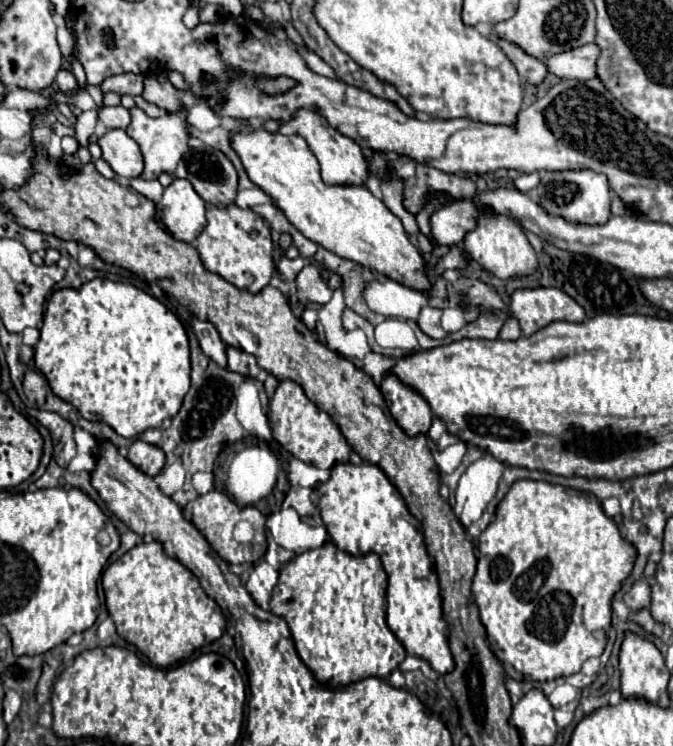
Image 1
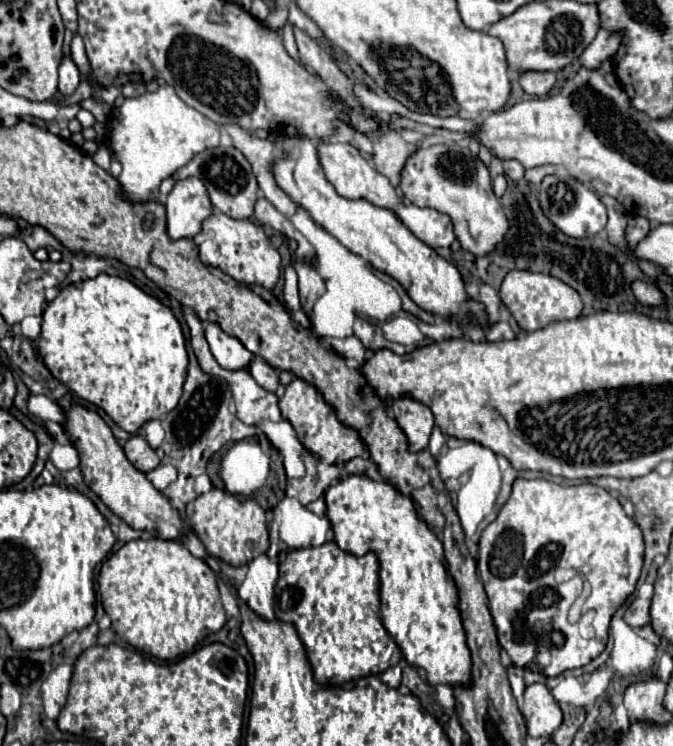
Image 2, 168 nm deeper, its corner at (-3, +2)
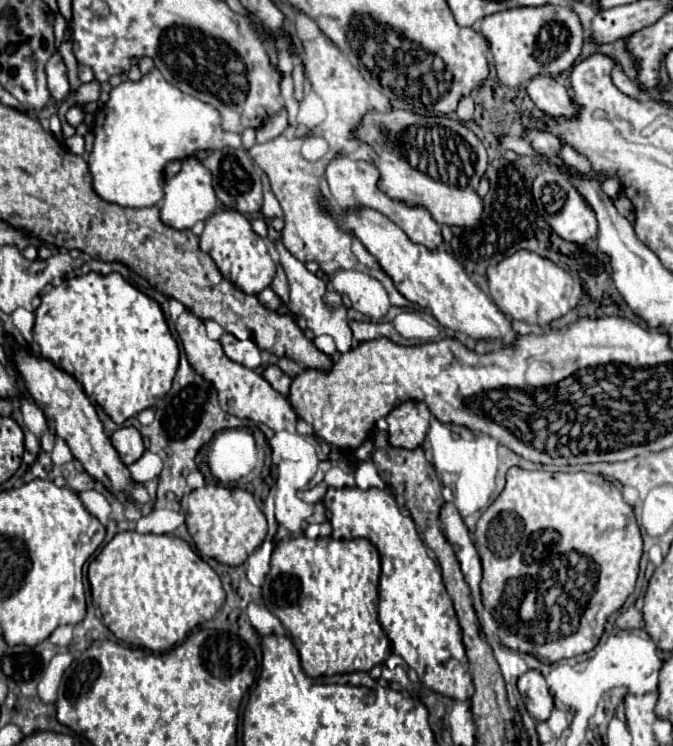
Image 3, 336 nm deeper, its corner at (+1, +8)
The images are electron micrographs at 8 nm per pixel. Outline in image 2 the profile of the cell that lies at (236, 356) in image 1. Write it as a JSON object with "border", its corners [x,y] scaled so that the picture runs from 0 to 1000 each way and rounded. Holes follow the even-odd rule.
{"border":[[[382,480],[379,485],[373,485],[370,491],[373,504],[382,509],[385,517],[391,517],[400,525],[409,525],[415,520],[415,504],[409,499],[409,493],[403,493],[397,485],[391,485],[388,480]]]}

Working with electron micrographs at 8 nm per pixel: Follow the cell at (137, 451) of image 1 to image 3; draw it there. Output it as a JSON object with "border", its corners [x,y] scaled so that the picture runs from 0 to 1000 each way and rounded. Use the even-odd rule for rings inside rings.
{"border":[[[177,574],[168,584],[165,584],[165,592],[168,598],[174,601],[180,617],[192,625],[198,619],[204,619],[212,606],[215,606],[215,598],[212,598],[212,584],[204,574]]]}

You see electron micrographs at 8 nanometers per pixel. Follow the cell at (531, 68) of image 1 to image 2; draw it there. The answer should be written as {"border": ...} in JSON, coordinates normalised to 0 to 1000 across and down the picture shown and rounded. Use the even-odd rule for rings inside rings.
{"border":[[[783,97],[771,99],[771,113],[783,126],[792,129],[810,129],[825,115],[825,99],[822,97]]]}

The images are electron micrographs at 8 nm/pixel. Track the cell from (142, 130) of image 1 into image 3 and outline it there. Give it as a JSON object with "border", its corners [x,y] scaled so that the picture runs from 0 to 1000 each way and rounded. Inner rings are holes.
{"border":[[[224,94],[207,110],[180,110],[162,126],[162,137],[141,153],[141,196],[132,206],[132,228],[141,257],[183,279],[230,276],[242,268],[242,225],[248,217],[293,209],[296,201],[358,196],[358,182],[328,172],[325,150],[251,113],[236,94]]]}

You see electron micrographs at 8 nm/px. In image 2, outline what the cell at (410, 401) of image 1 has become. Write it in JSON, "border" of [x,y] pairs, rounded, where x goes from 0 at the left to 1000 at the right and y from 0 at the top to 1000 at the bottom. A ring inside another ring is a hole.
{"border":[[[593,534],[593,536],[581,539],[581,552],[584,552],[590,571],[605,584],[608,603],[611,606],[632,603],[637,595],[640,576],[643,576],[640,547],[614,534]]]}

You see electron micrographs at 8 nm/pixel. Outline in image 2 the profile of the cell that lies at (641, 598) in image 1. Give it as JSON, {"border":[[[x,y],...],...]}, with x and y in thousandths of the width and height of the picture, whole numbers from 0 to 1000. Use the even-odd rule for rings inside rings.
{"border":[[[944,802],[944,804],[938,807],[938,812],[929,818],[926,831],[929,831],[935,839],[941,839],[941,842],[949,842],[949,839],[964,836],[964,834],[967,834],[967,828],[964,828],[964,810],[967,810],[967,804]]]}

